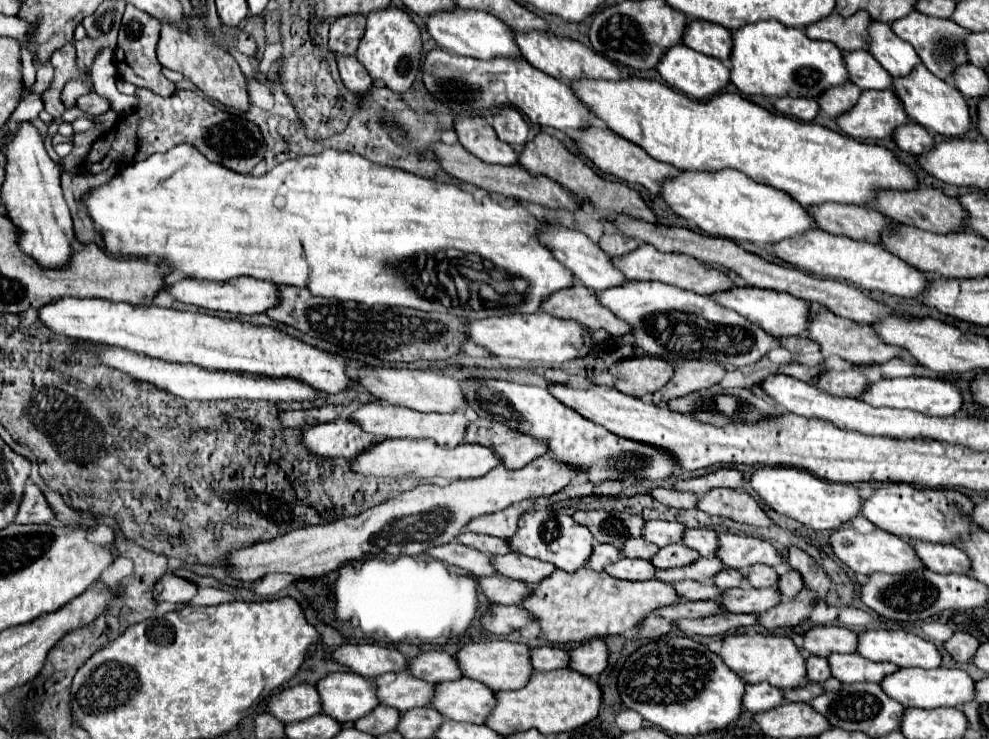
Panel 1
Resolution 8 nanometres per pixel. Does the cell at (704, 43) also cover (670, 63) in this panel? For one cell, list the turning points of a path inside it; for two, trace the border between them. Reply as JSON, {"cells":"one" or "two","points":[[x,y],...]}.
{"cells":"two","points":[[682,44],[690,47],[693,51],[699,51],[703,55],[710,55],[729,65]]}

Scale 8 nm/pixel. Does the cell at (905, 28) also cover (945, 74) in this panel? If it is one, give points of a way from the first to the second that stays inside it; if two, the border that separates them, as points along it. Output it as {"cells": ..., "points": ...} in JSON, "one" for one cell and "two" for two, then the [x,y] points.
{"cells":"one","points":[[924,28]]}

